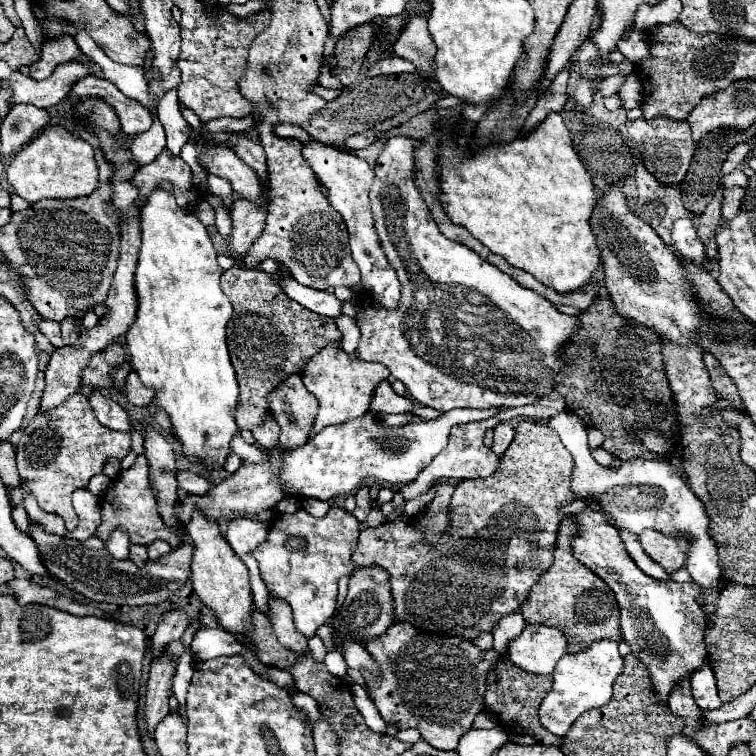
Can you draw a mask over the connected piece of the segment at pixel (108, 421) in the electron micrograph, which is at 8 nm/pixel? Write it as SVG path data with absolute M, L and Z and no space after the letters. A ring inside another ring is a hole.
M93 388L91 396L89 396L89 402L95 410L95 416L97 420L107 426L107 428L115 428L115 430L121 430L121 432L129 432L131 428L131 420L127 416L127 412L117 404L117 402L111 402L107 396L103 396L97 388Z

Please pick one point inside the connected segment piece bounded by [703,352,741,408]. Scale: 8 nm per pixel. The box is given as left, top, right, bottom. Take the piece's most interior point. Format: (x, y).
(724, 386)

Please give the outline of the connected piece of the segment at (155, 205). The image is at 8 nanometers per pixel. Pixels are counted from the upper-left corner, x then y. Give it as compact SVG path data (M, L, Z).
M163 180L141 206L141 248L135 270L137 316L125 334L125 342L131 366L139 374L141 382L157 392L153 404L149 406L149 414L153 416L157 408L163 408L171 418L173 432L181 442L185 456L191 462L201 462L209 470L219 470L223 466L227 454L231 452L229 442L237 432L235 408L239 386L225 340L225 328L231 320L233 306L219 286L221 274L223 270L217 264L217 254L207 228L193 212L179 208L171 182Z

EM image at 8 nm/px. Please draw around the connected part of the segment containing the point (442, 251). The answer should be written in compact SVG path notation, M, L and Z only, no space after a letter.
M389 138L375 164L375 180L369 194L373 220L383 252L399 276L401 302L399 308L383 308L375 298L359 298L361 310L355 322L361 338L355 354L359 360L385 364L391 376L405 384L413 400L439 412L453 408L515 408L533 404L553 390L553 374L559 374L565 366L559 354L579 328L579 320L557 312L549 300L533 290L521 288L511 276L479 258L477 252L439 232L413 184L413 146L413 138Z

